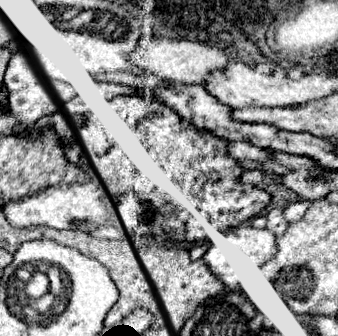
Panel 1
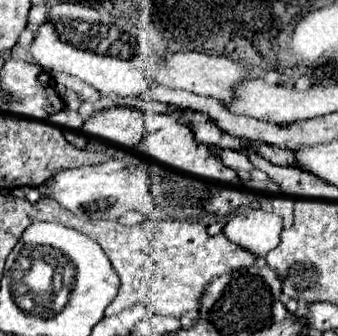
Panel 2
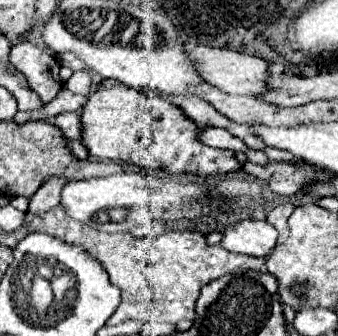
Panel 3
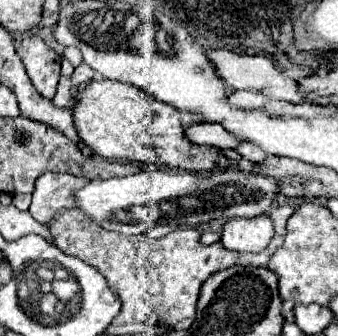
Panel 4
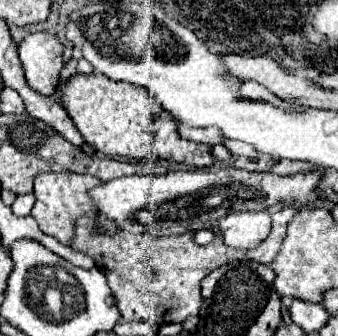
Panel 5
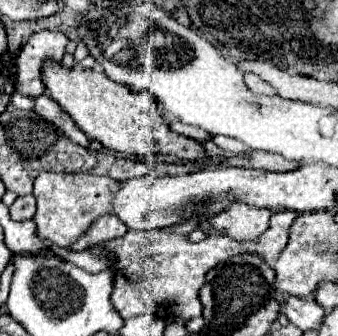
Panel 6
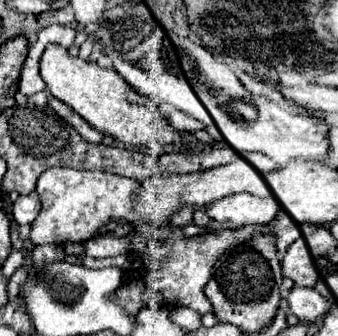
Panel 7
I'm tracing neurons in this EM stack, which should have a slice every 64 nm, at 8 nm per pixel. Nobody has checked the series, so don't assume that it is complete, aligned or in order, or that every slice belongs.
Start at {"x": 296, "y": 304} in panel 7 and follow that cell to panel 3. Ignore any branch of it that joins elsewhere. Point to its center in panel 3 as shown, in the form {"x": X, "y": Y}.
{"x": 314, "y": 323}

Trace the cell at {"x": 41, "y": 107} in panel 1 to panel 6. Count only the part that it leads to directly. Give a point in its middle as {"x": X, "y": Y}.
{"x": 46, "y": 45}

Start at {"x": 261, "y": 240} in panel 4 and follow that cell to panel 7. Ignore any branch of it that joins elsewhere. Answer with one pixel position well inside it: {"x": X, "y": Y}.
{"x": 242, "y": 209}

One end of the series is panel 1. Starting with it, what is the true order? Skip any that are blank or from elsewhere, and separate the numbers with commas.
1, 2, 3, 4, 5, 6, 7

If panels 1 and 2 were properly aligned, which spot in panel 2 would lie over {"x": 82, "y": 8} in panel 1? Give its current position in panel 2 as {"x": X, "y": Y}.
{"x": 85, "y": 21}

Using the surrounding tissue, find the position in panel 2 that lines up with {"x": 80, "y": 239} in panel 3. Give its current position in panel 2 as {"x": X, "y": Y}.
{"x": 82, "y": 229}

